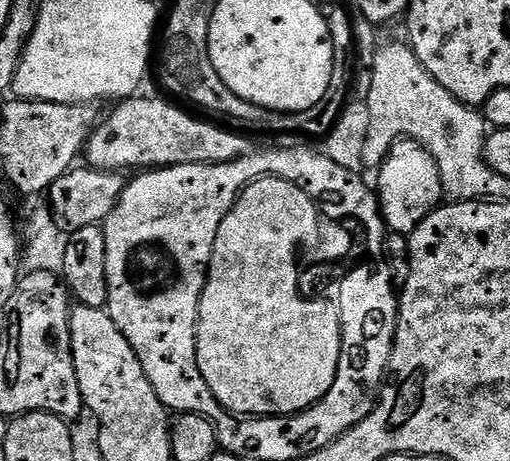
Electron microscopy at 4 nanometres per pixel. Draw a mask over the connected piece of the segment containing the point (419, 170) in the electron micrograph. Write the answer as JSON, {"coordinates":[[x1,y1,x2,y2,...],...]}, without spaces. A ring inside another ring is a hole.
{"coordinates":[[411,139,395,142,383,166,378,168,377,175,379,210,388,232,396,231,402,237,410,236,411,230,421,225,427,214,444,202,443,181,437,161,423,146]]}

